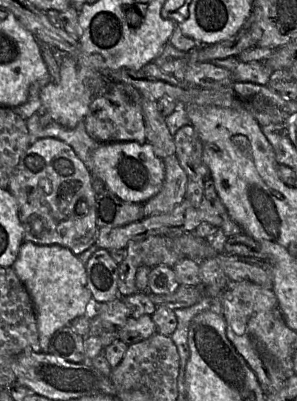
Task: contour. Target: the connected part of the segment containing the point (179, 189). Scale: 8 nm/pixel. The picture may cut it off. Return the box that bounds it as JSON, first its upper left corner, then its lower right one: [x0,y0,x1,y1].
[142,155,189,216]

